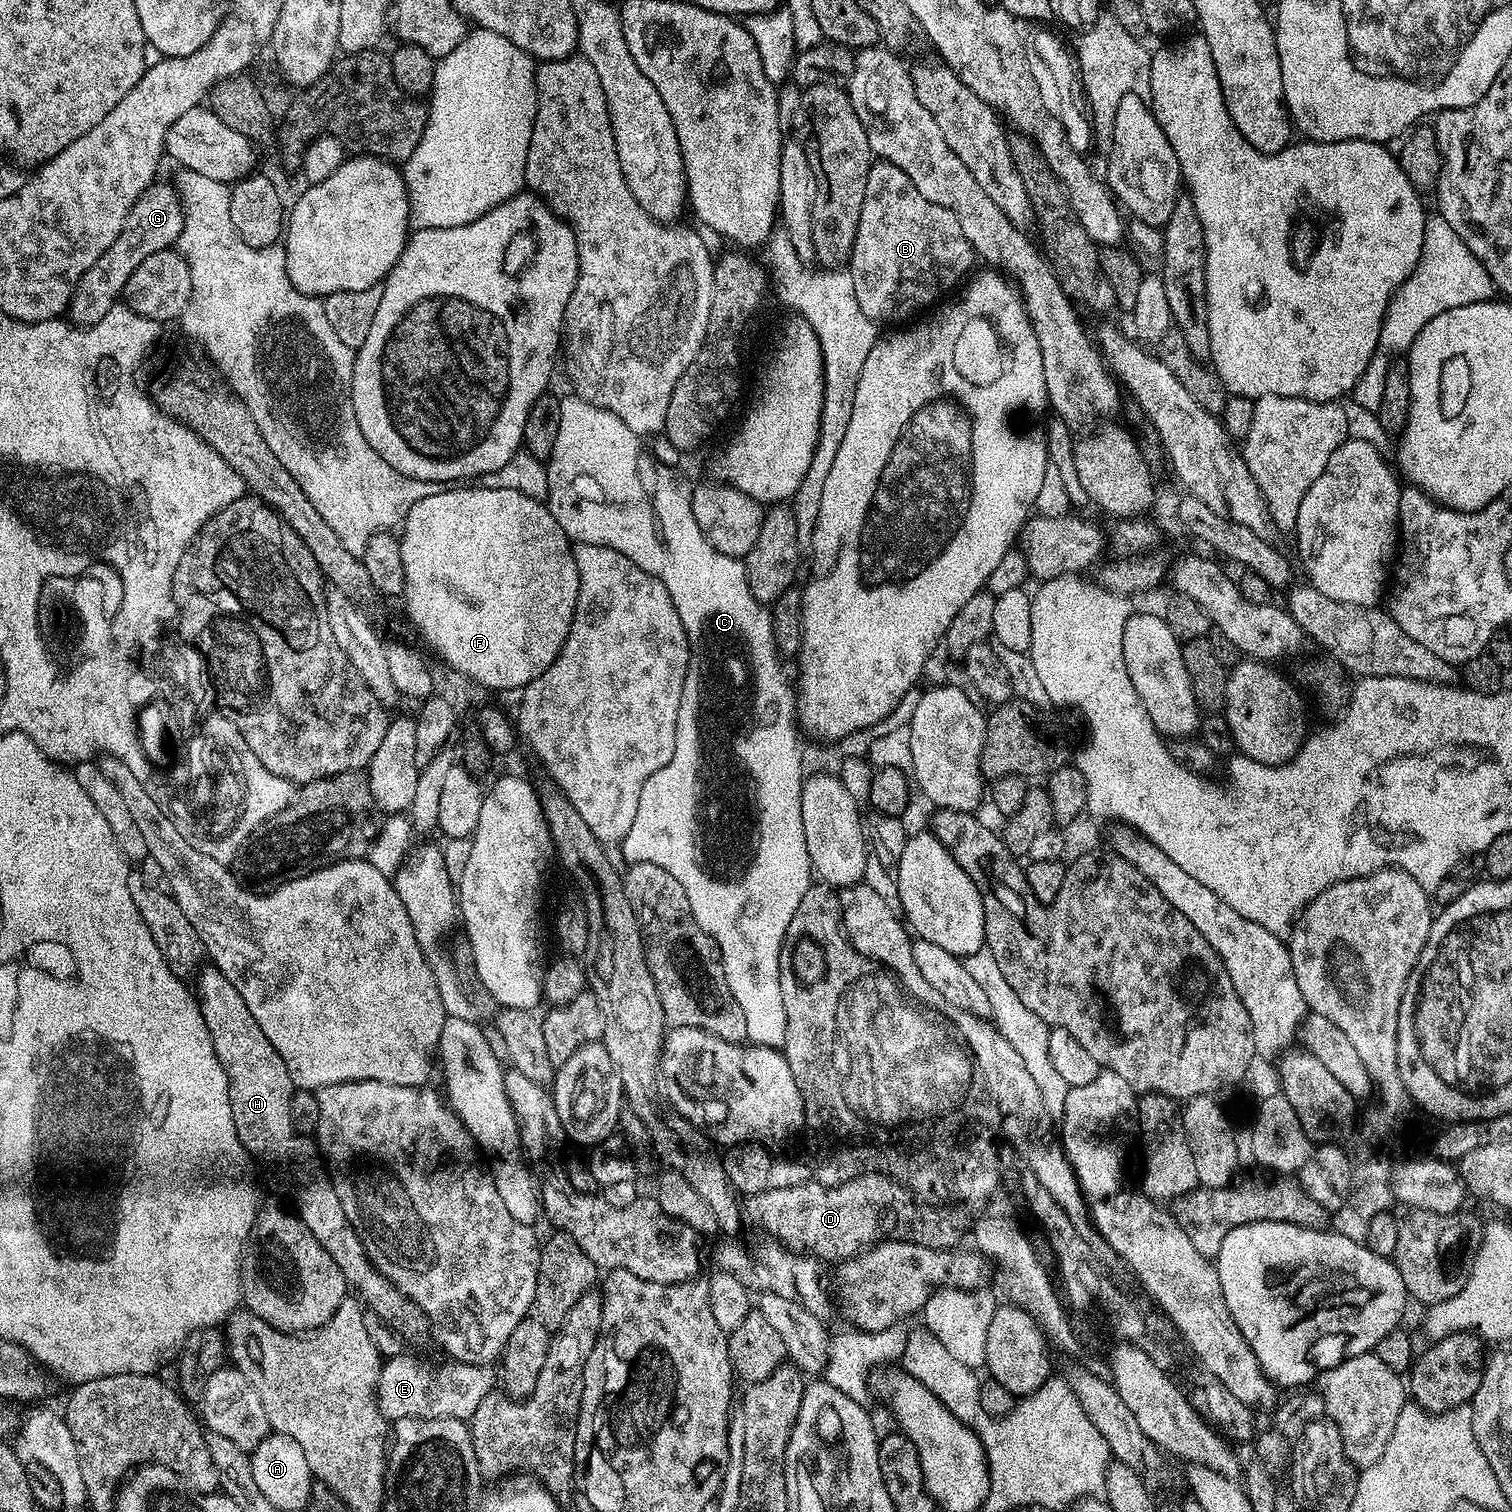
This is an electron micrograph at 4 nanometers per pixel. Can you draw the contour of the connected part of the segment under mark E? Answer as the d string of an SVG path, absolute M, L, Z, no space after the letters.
M392 1356L389 1360L387 1357L380 1370L380 1381L376 1383L376 1404L380 1412L392 1422L402 1418L471 1420L482 1398L493 1391L493 1369L482 1364L447 1363L440 1369L428 1369L410 1356Z

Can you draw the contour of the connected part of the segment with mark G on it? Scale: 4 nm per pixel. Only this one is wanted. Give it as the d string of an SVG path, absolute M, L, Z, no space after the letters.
M154 182L142 193L138 202L134 202L126 226L122 226L122 234L118 234L118 238L106 246L102 258L98 258L98 262L94 262L94 266L90 266L90 270L86 270L86 274L82 274L76 283L66 309L73 325L87 326L98 322L98 318L103 315L110 314L112 307L123 297L130 274L138 270L139 264L150 254L172 248L179 241L184 229L184 207L180 193L177 192L175 183L160 183Z

